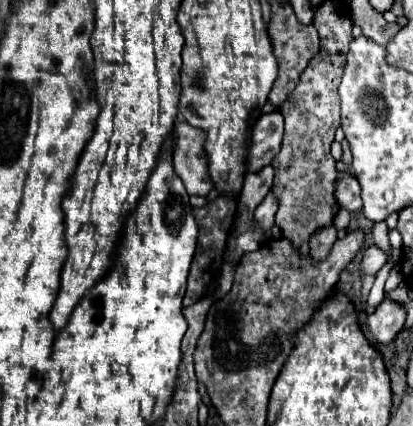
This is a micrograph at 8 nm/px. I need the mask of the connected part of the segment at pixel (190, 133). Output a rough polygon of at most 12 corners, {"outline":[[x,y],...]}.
{"outline":[[175,124],[173,166],[189,194],[207,196],[211,180],[203,130]]}

